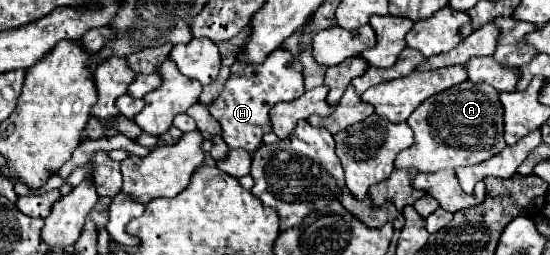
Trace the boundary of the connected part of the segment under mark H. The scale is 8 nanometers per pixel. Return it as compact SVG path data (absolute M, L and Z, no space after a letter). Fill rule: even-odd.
M276 49L260 65L244 65L236 61L230 71L232 73L226 81L224 91L208 109L212 117L222 125L222 139L226 141L226 145L230 149L242 147L252 153L260 147L262 135L270 131L270 109L278 101L294 101L304 93L302 65L298 61L292 61L292 55L288 51Z

